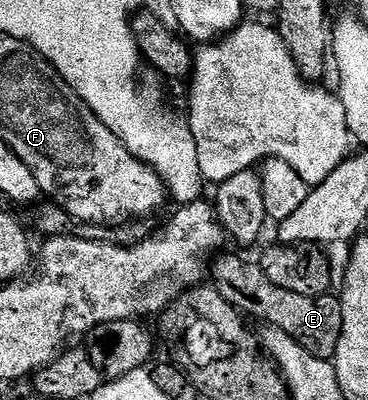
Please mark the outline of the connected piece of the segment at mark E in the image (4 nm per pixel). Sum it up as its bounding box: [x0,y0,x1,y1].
[212,254,344,360]

